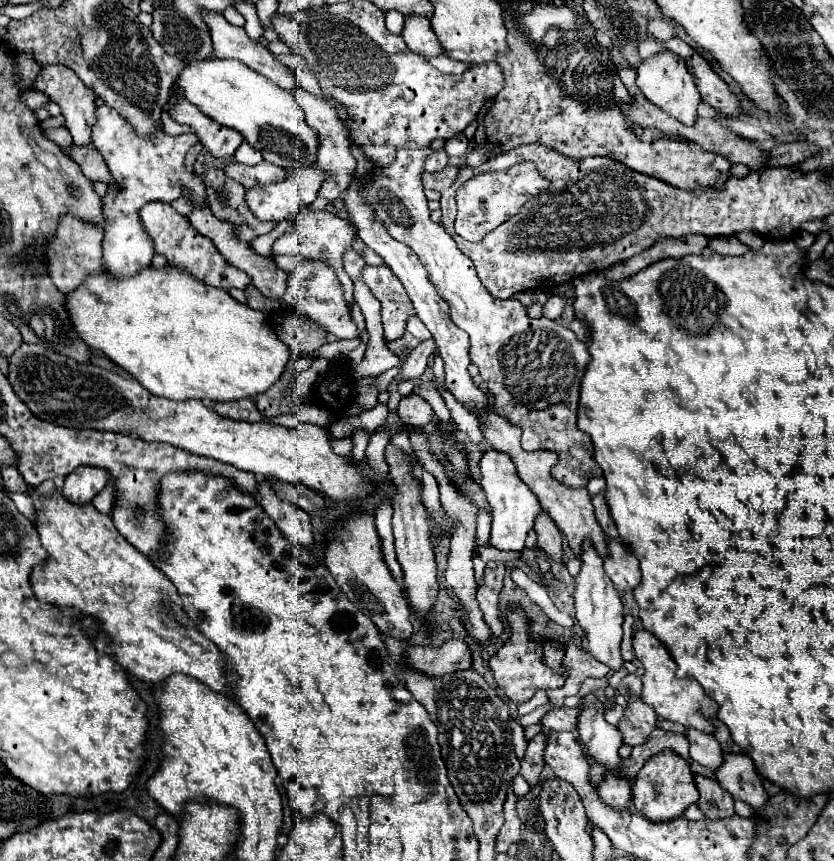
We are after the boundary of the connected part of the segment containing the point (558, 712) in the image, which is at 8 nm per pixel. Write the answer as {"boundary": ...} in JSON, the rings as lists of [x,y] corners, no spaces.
{"boundary":[[[550,702],[550,710],[542,716],[542,726],[550,730],[574,730],[576,726],[576,708],[568,706],[556,706]]]}

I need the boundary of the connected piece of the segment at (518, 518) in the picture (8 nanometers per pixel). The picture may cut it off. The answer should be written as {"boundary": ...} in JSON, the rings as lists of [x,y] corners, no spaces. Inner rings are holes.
{"boundary":[[[486,450],[484,456],[480,458],[480,472],[482,472],[480,486],[492,508],[490,544],[498,550],[522,550],[528,530],[534,528],[534,520],[542,512],[538,498],[528,490],[528,486],[520,480],[520,476],[516,476],[516,466],[512,464],[512,458],[502,452]]]}

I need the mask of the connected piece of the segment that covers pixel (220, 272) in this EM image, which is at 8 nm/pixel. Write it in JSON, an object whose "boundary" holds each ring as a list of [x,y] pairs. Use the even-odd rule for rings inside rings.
{"boundary":[[[150,202],[140,210],[140,222],[144,226],[144,232],[152,238],[154,242],[154,252],[162,254],[170,266],[180,268],[190,272],[190,276],[194,276],[196,280],[208,284],[208,286],[216,286],[216,288],[246,288],[250,284],[248,276],[244,276],[244,272],[240,272],[238,268],[232,268],[232,264],[228,264],[220,252],[216,252],[216,246],[212,244],[212,240],[208,240],[206,236],[200,236],[184,216],[176,214],[176,210],[166,204],[166,202]]]}

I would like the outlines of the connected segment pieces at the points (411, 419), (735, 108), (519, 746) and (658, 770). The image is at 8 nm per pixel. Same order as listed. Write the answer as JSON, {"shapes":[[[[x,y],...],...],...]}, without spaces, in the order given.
{"shapes":[[[[410,394],[410,396],[400,400],[398,416],[400,416],[400,422],[404,426],[418,428],[418,426],[426,426],[428,422],[432,422],[434,412],[432,412],[430,404],[424,398],[420,398],[416,394]]],[[[680,38],[666,40],[664,48],[684,58],[684,62],[688,64],[688,72],[692,72],[696,86],[700,90],[700,96],[706,104],[710,104],[718,114],[726,114],[726,116],[740,114],[738,98],[730,92],[730,88],[720,80],[720,76],[710,68],[710,64],[696,50],[692,50]]],[[[510,720],[510,728],[512,728],[512,744],[514,744],[514,750],[516,750],[516,756],[522,758],[522,754],[524,754],[524,750],[526,750],[524,728],[522,728],[516,720]]],[[[662,750],[646,760],[642,770],[634,778],[632,786],[632,802],[636,810],[648,820],[672,820],[682,816],[682,812],[698,800],[698,790],[694,784],[694,774],[690,764],[672,750]]]]}

